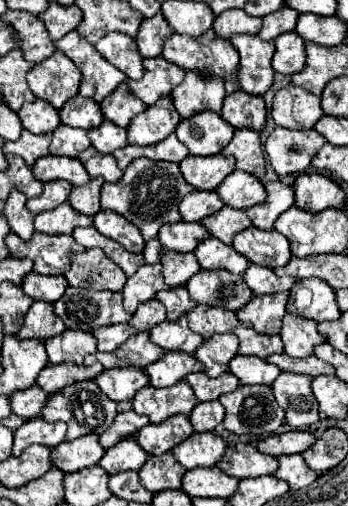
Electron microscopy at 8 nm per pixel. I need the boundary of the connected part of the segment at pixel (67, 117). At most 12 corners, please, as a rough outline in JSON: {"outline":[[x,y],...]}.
{"outline":[[75,96],[59,110],[73,128],[97,128],[103,112],[95,100]]}

